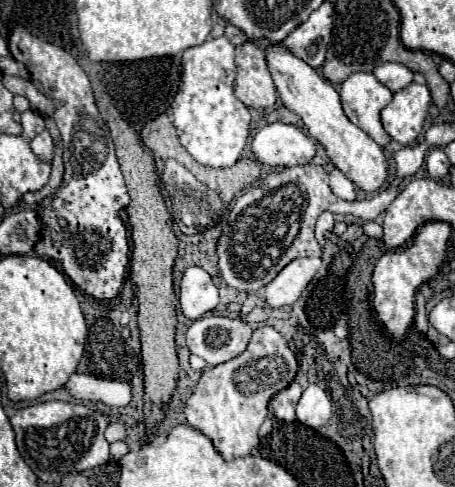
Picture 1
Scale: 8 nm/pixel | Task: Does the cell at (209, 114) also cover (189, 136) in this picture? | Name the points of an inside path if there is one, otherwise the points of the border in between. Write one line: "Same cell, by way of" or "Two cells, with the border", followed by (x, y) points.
Same cell, by way of (197, 125)

